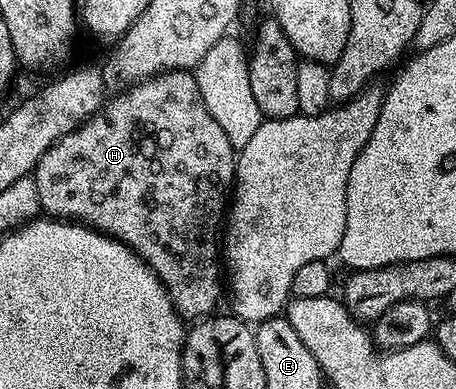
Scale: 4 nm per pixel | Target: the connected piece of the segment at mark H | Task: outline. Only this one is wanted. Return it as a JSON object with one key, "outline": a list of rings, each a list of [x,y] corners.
{"outline":[[[191,71],[157,72],[155,76],[131,85],[127,90],[113,95],[96,115],[89,117],[79,128],[68,132],[36,163],[34,179],[38,186],[40,207],[49,217],[87,224],[88,227],[103,232],[105,236],[113,236],[133,252],[136,252],[154,270],[154,274],[164,283],[172,305],[181,318],[208,318],[217,311],[216,303],[220,300],[220,280],[222,284],[222,244],[218,237],[222,232],[222,221],[226,216],[226,205],[234,191],[236,182],[237,149],[232,147],[230,138],[226,138],[226,130],[214,122],[210,110],[202,102],[202,94],[198,90],[198,82]]]}

